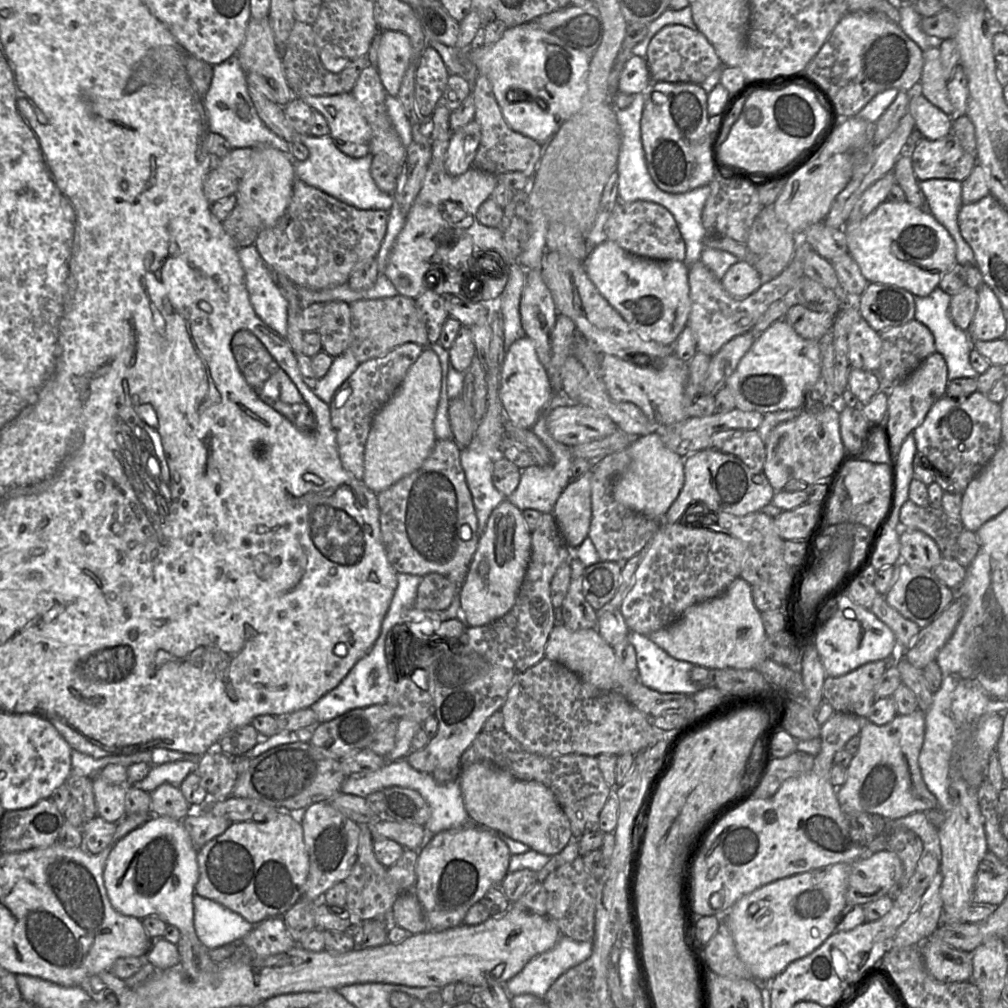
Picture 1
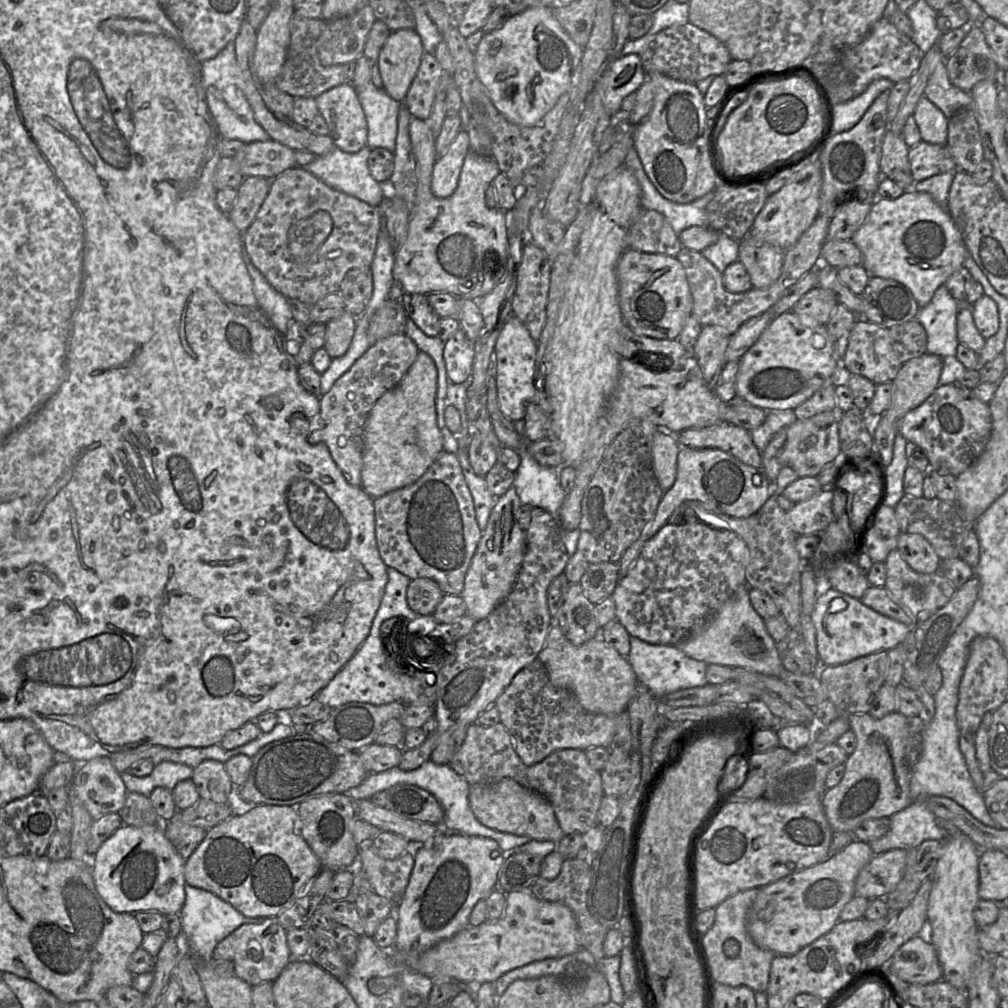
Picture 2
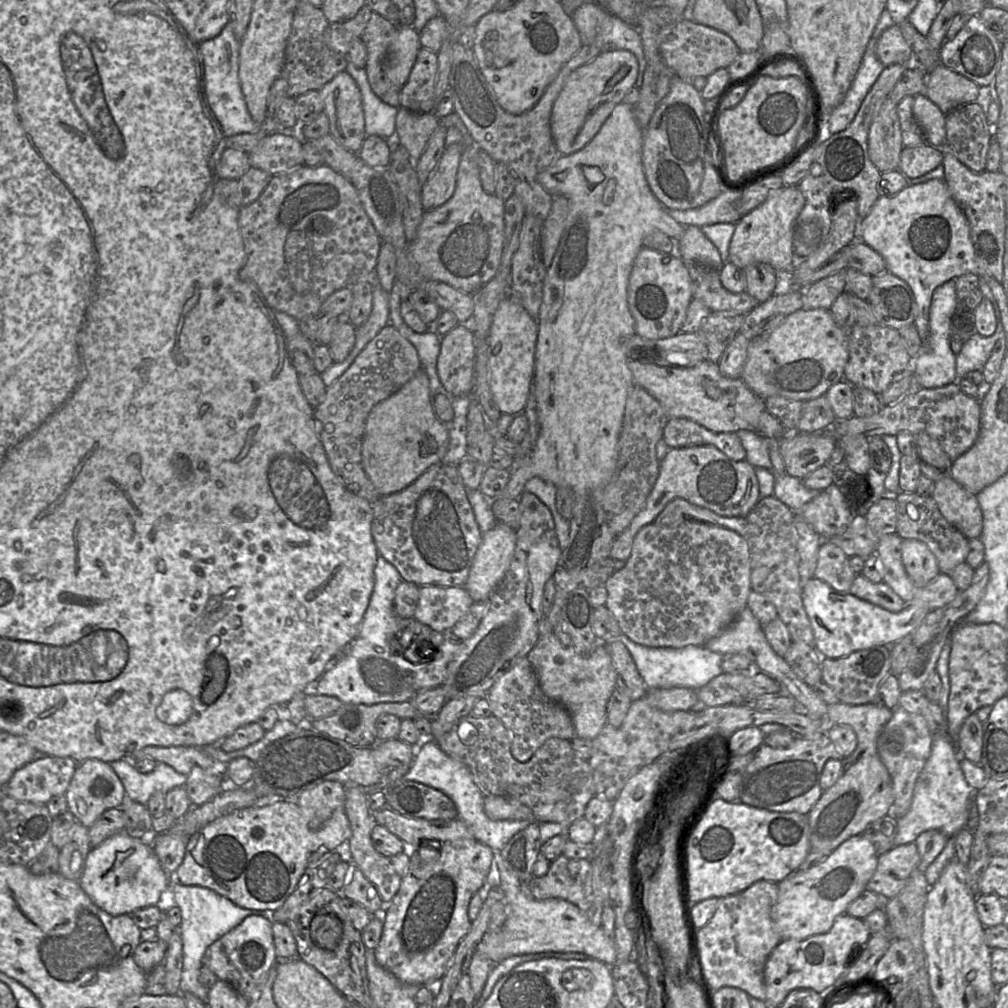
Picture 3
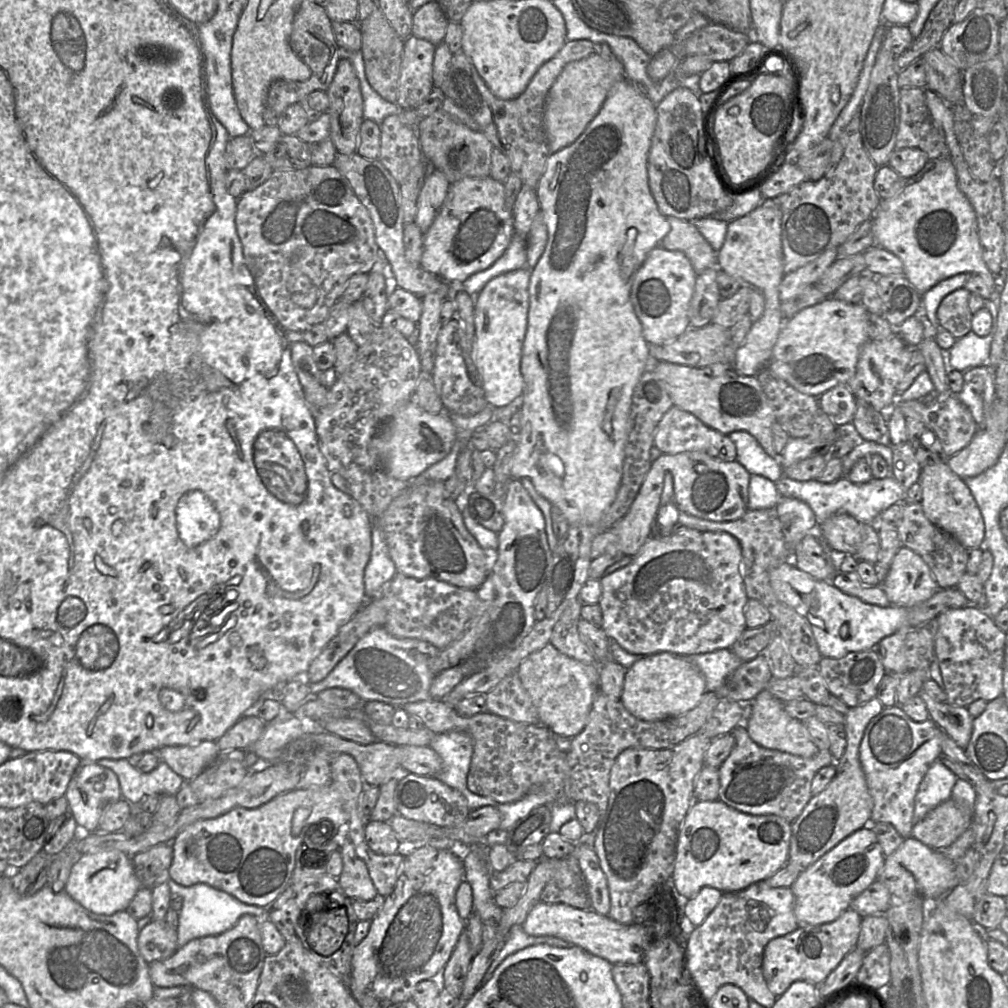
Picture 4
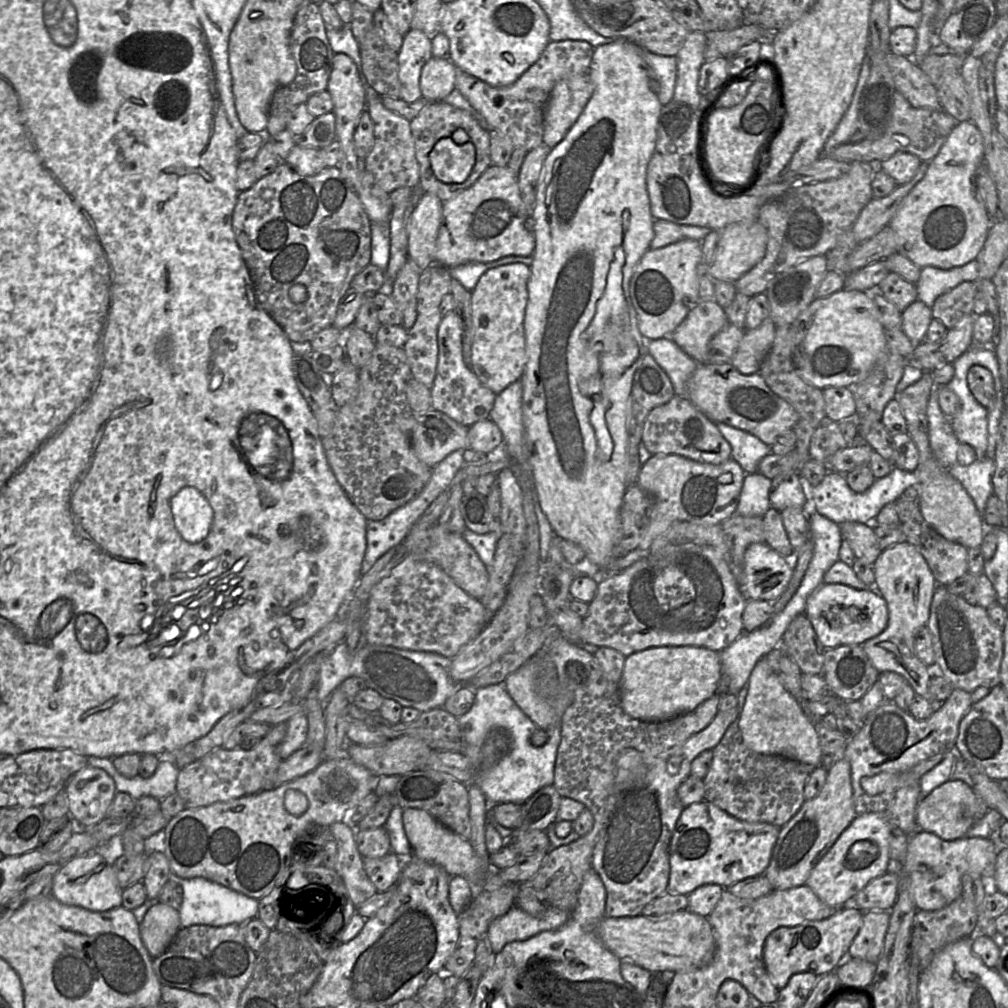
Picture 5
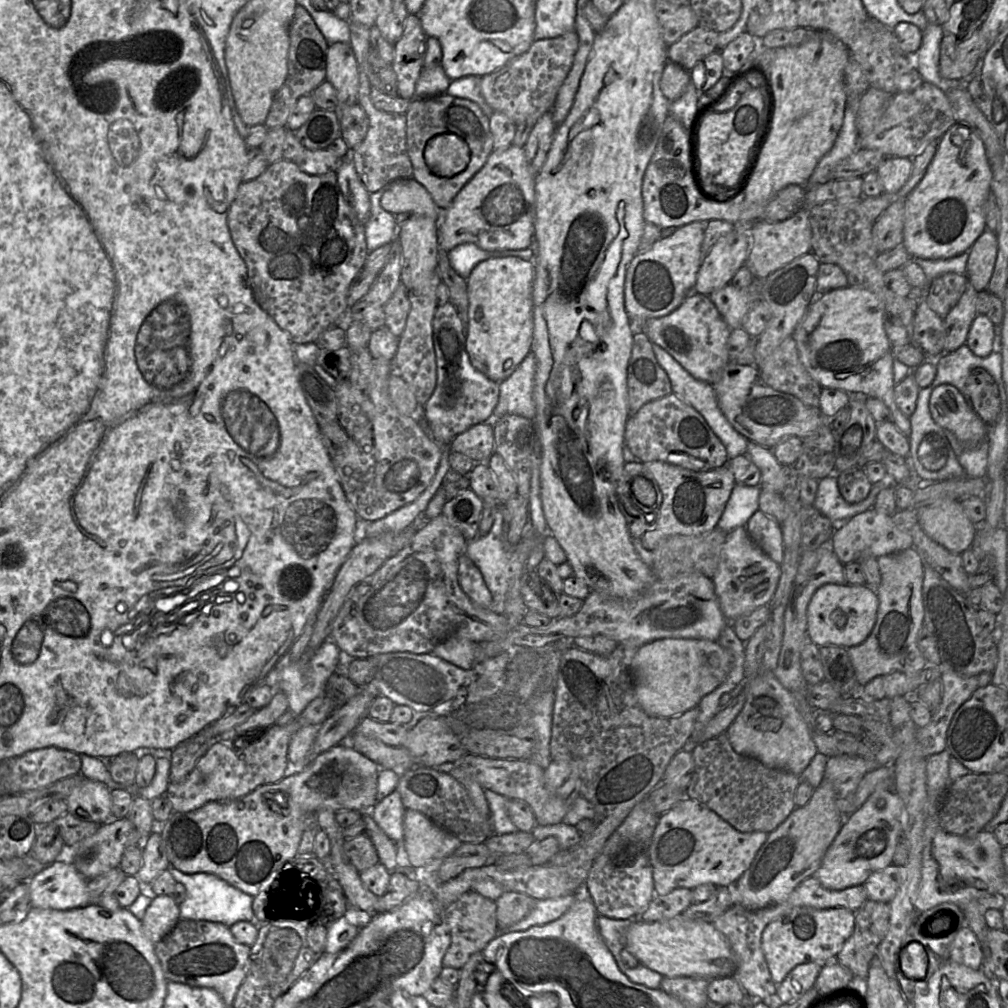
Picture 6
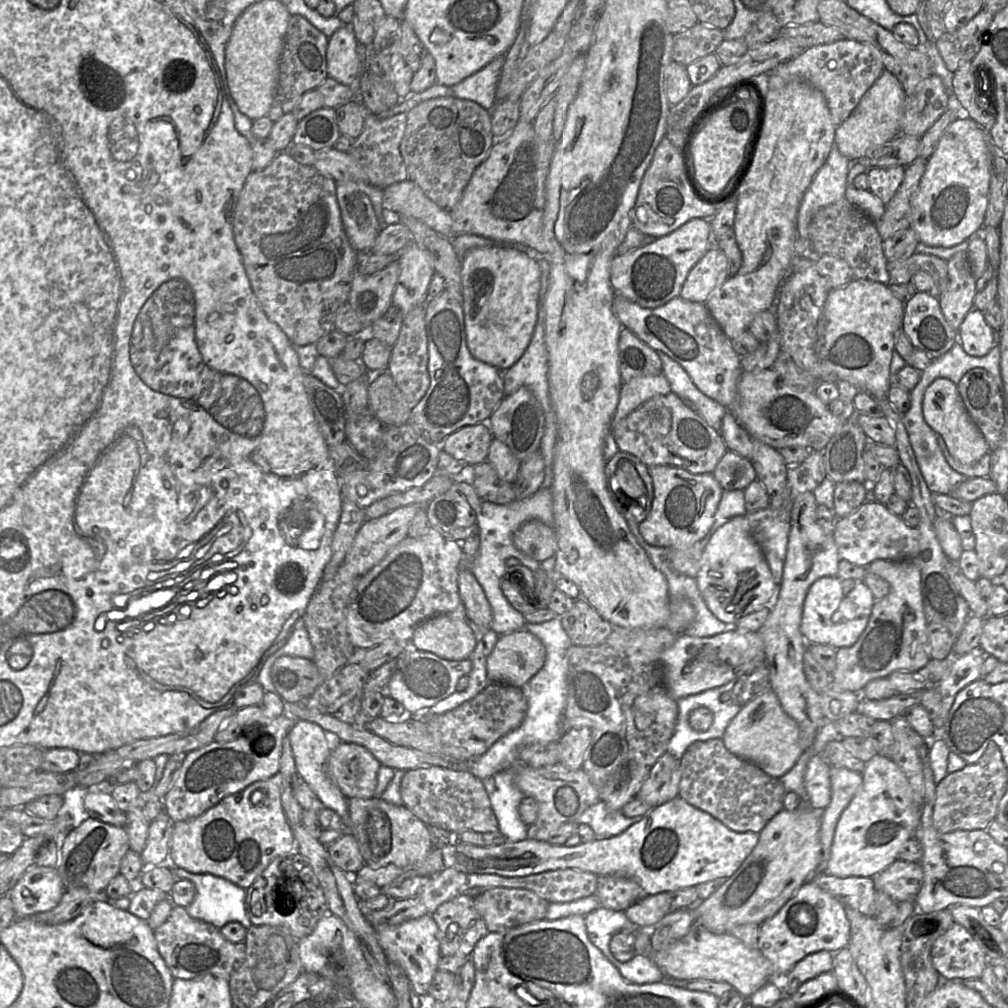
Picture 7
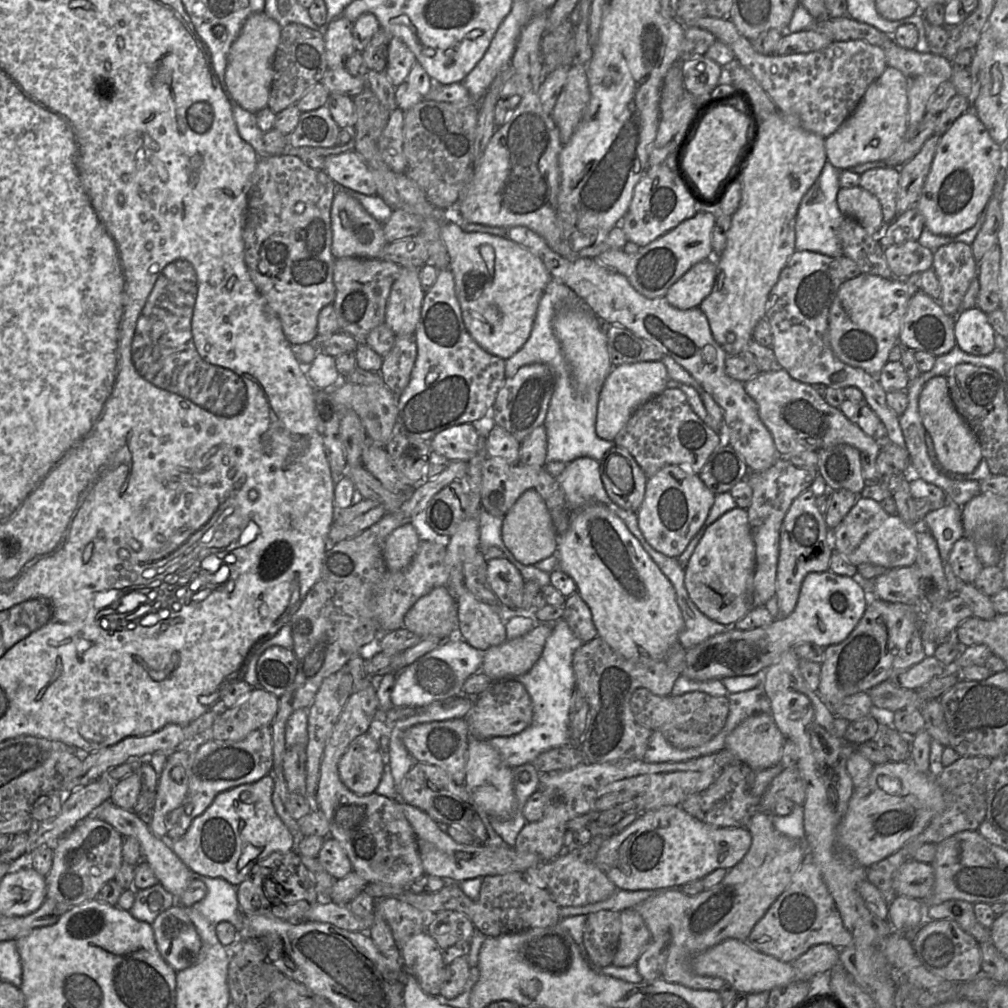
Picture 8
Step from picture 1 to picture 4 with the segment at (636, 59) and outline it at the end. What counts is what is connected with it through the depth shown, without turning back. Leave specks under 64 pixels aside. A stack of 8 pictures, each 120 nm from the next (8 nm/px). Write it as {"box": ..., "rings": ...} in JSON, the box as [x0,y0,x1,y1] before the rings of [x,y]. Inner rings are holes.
{"box":[543,53,625,153],"rings":[[[596,53],[584,59],[573,61],[564,67],[546,96],[543,111],[544,129],[551,153],[571,145],[578,139],[598,114],[612,86],[621,79],[625,79],[624,66],[615,55],[604,58]]]}

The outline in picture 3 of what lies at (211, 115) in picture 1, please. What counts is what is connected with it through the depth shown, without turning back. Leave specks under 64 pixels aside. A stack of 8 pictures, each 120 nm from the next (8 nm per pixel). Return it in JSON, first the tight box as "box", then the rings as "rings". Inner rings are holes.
{"box":[199,22,263,139],"rings":[[[229,22],[215,38],[199,44],[205,100],[225,139],[237,134],[254,133],[263,129],[263,125],[257,124],[252,119],[241,90],[238,76],[239,48],[240,42],[237,40]]]}

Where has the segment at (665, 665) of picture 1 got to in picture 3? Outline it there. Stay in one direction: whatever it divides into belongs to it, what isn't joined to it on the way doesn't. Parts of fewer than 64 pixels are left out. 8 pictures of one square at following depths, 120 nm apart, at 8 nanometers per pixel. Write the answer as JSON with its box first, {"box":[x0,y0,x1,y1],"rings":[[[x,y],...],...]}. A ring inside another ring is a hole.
{"box":[618,634,723,690],"rings":[[[624,634],[619,636],[618,641],[622,642],[630,653],[648,689],[685,687],[698,690],[723,673],[721,668],[722,655],[705,646],[647,647],[635,643]]]}

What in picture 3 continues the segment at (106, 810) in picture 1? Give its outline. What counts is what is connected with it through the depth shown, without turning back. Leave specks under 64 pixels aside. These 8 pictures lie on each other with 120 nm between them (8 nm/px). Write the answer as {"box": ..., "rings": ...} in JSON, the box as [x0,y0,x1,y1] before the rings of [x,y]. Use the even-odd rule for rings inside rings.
{"box":[65,760,126,828],"rings":[[[85,760],[78,764],[65,796],[67,809],[86,828],[90,828],[104,811],[121,808],[126,803],[126,793],[120,778],[110,763],[100,760]]]}

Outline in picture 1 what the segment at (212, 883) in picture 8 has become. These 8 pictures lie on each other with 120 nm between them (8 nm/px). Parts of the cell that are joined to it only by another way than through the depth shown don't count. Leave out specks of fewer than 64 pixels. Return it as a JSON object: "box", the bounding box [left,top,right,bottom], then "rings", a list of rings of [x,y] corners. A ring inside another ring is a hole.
{"box":[193,894,255,950],"rings":[[[198,894],[193,896],[193,907],[196,935],[208,950],[240,940],[255,926],[239,914]]]}

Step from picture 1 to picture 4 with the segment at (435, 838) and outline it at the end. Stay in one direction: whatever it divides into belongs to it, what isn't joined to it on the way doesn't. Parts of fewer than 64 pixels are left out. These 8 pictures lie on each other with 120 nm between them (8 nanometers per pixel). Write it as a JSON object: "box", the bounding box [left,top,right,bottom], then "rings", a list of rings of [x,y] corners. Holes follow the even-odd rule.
{"box":[351,844,466,1005],"rings":[[[428,844],[411,846],[401,854],[404,859],[394,890],[381,898],[380,909],[370,920],[367,936],[354,948],[351,969],[351,982],[357,988],[393,1005],[411,1000],[420,982],[431,979],[444,968],[466,923],[459,916],[455,904],[457,888],[465,880],[464,864],[458,854]]]}

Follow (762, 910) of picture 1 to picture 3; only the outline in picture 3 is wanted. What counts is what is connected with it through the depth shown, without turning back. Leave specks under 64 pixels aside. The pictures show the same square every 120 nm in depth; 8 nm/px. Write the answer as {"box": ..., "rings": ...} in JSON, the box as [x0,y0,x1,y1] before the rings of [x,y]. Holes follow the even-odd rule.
{"box":[771,834,879,940],"rings":[[[862,834],[841,843],[819,865],[804,872],[794,872],[778,883],[778,898],[771,918],[782,940],[803,940],[827,933],[837,916],[846,913],[848,906],[865,889],[878,864],[879,852]]]}

